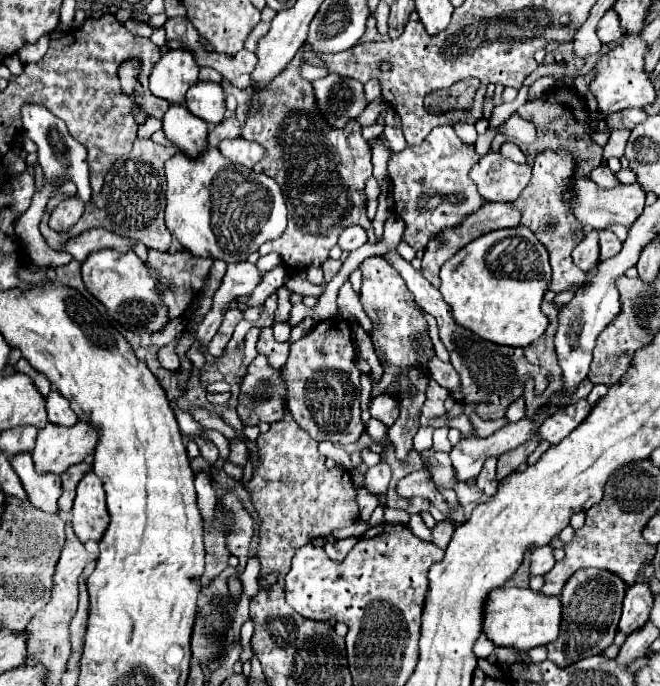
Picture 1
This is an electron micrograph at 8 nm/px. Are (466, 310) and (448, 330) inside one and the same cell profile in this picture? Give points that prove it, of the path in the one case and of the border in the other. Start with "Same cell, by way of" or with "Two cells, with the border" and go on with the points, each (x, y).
Two cells, with the border (439, 289), (444, 301), (449, 304), (454, 321), (458, 325), (468, 328), (474, 335), (481, 337), (483, 340), (488, 340), (501, 346), (508, 346)

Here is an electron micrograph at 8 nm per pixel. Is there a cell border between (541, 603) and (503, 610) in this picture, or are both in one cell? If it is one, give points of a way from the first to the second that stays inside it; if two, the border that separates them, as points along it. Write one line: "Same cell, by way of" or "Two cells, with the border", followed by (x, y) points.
Same cell, by way of (524, 615)

